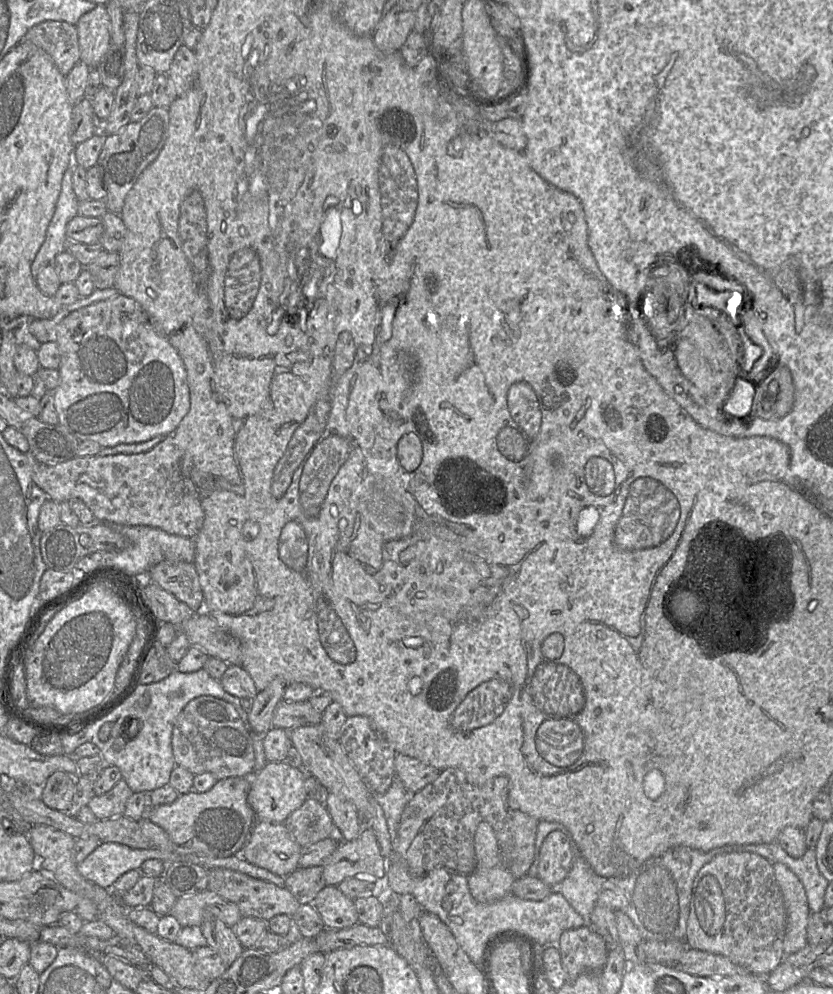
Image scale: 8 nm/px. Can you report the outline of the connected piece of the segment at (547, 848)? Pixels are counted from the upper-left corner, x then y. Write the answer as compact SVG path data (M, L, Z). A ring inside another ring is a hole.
M554 830L543 841L532 874L552 888L568 875L574 860L574 844L567 831Z

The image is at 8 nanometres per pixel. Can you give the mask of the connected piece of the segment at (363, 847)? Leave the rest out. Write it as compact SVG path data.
M364 826L356 839L341 842L322 868L326 886L337 886L352 877L383 878L386 859L374 831Z

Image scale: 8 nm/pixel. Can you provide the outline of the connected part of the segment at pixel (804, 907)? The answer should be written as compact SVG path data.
M772 864L776 881L781 889L787 914L783 940L784 956L798 952L807 942L807 925L810 917L805 888L798 876L785 864Z

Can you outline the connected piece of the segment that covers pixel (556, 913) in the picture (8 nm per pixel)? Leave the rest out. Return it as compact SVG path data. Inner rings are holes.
M442 867L431 870L425 876L413 877L413 889L406 894L413 895L424 911L435 914L450 929L479 969L485 947L497 935L519 935L536 946L556 945L563 932L586 924L586 919L557 890L541 901L523 900L509 894L491 904L482 904L471 895L465 875Z

